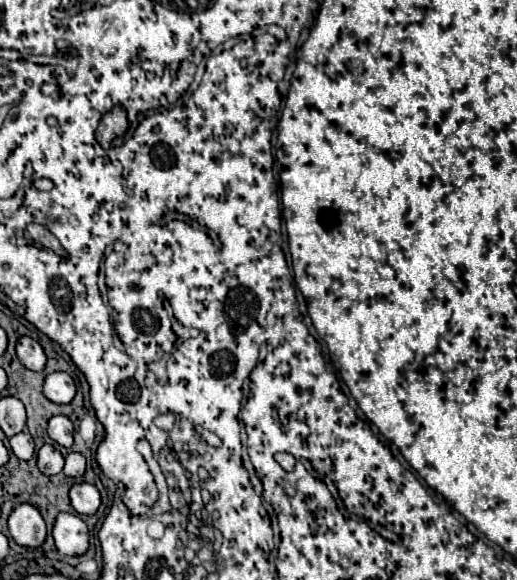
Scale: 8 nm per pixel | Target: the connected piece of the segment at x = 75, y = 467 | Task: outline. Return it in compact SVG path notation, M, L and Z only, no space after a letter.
M68 453L66 457L64 457L64 475L68 475L68 477L74 477L74 479L80 479L82 475L84 475L84 471L86 471L86 461L84 461L84 457L80 455L80 453Z

